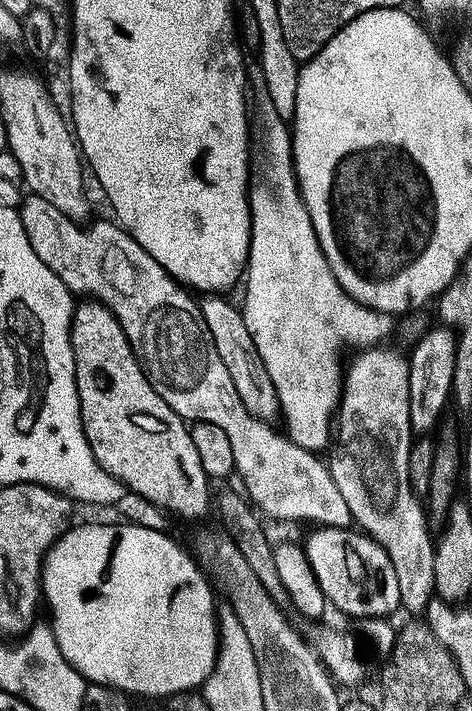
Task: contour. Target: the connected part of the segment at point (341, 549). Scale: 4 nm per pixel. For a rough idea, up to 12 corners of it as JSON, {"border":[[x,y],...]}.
{"border":[[321,527],[309,564],[333,609],[401,611],[397,571],[360,530]]}

